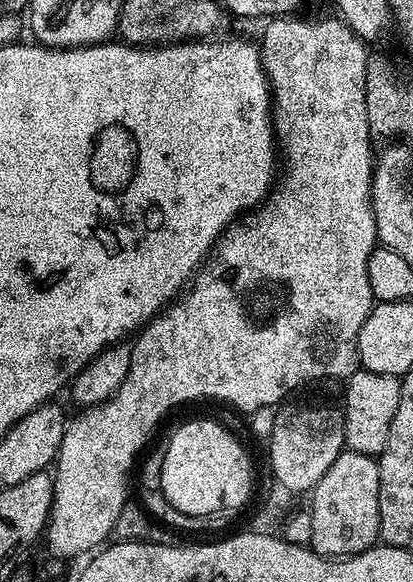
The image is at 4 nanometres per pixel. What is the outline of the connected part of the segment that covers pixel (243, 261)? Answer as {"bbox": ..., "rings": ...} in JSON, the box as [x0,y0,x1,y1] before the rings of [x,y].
{"bbox":[45,16,377,558],"rings":[[[275,16],[270,19],[271,22],[263,30],[263,42],[258,43],[259,56],[263,59],[263,70],[267,73],[267,85],[271,87],[271,100],[273,103],[273,129],[275,137],[277,139],[278,149],[281,151],[281,162],[287,165],[287,171],[278,175],[277,181],[274,183],[273,189],[268,193],[265,201],[254,212],[248,212],[238,220],[231,223],[227,227],[227,231],[219,237],[218,242],[215,244],[214,250],[211,251],[206,262],[199,267],[193,281],[186,287],[185,292],[180,293],[179,297],[174,299],[170,303],[169,309],[164,308],[138,331],[137,337],[134,339],[131,346],[131,363],[129,364],[129,372],[125,376],[123,383],[116,388],[114,394],[107,399],[106,402],[101,402],[93,406],[80,409],[79,415],[74,419],[73,417],[68,421],[66,428],[63,430],[63,439],[59,445],[59,456],[57,459],[57,467],[59,471],[54,471],[53,477],[55,479],[55,487],[53,488],[53,504],[51,505],[51,516],[47,519],[45,527],[45,542],[47,538],[47,550],[55,558],[75,558],[78,554],[83,554],[86,550],[94,551],[96,548],[102,547],[104,543],[111,538],[111,529],[113,524],[117,520],[117,516],[121,512],[121,508],[129,501],[129,494],[127,494],[127,473],[131,470],[131,465],[136,462],[140,457],[141,451],[148,445],[147,441],[151,438],[151,433],[159,426],[159,421],[170,412],[174,406],[179,406],[182,402],[191,402],[194,398],[216,398],[219,402],[228,402],[231,406],[236,406],[239,410],[244,412],[250,412],[257,408],[265,408],[266,406],[278,407],[280,403],[284,401],[283,398],[290,390],[295,390],[298,386],[303,386],[306,382],[311,382],[314,378],[340,378],[340,380],[346,380],[355,373],[359,366],[359,353],[357,352],[357,336],[361,332],[361,324],[365,324],[365,320],[369,316],[372,306],[375,305],[375,297],[373,292],[369,288],[369,256],[375,251],[377,245],[377,239],[375,236],[375,217],[373,216],[373,208],[371,207],[371,180],[373,177],[373,154],[371,158],[371,145],[373,145],[373,139],[369,130],[369,122],[366,120],[366,102],[365,102],[365,82],[366,82],[366,64],[369,57],[368,47],[365,45],[363,39],[358,38],[350,28],[347,27],[347,23],[338,16],[332,16],[332,18],[295,18],[299,16]]]}

